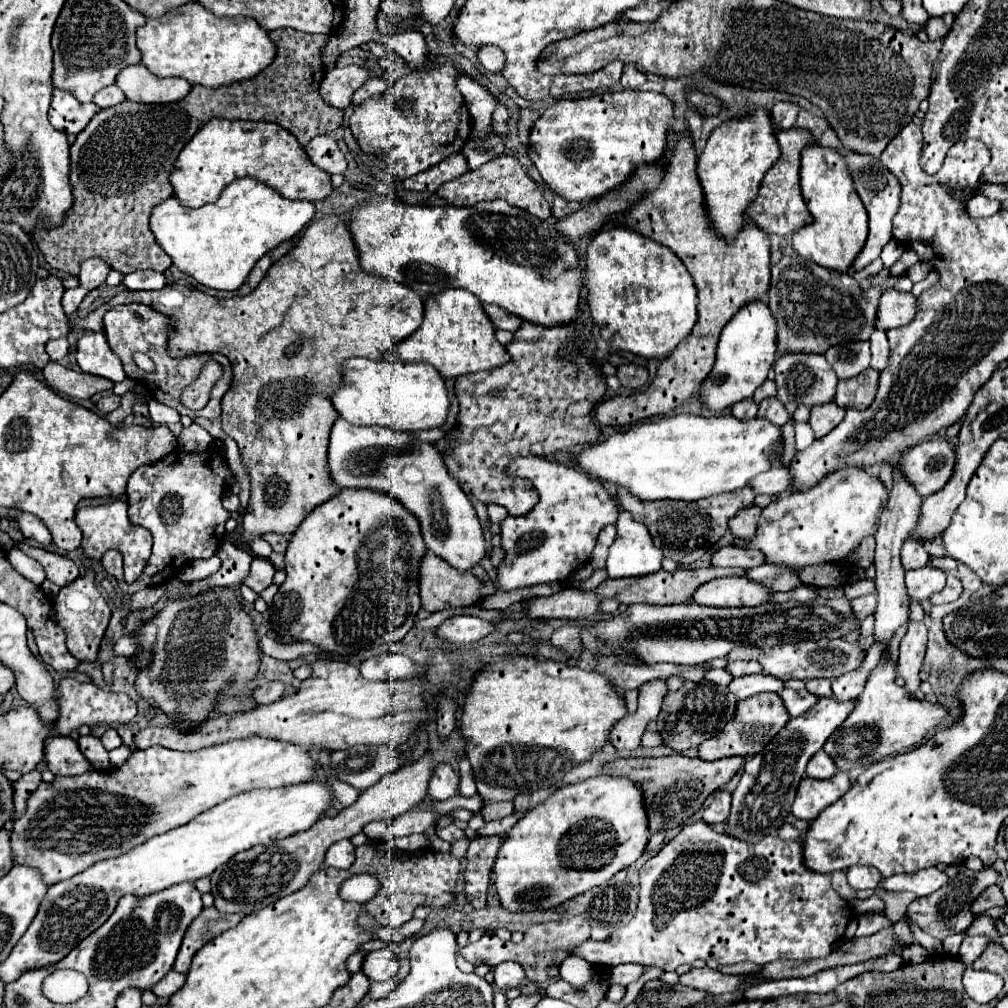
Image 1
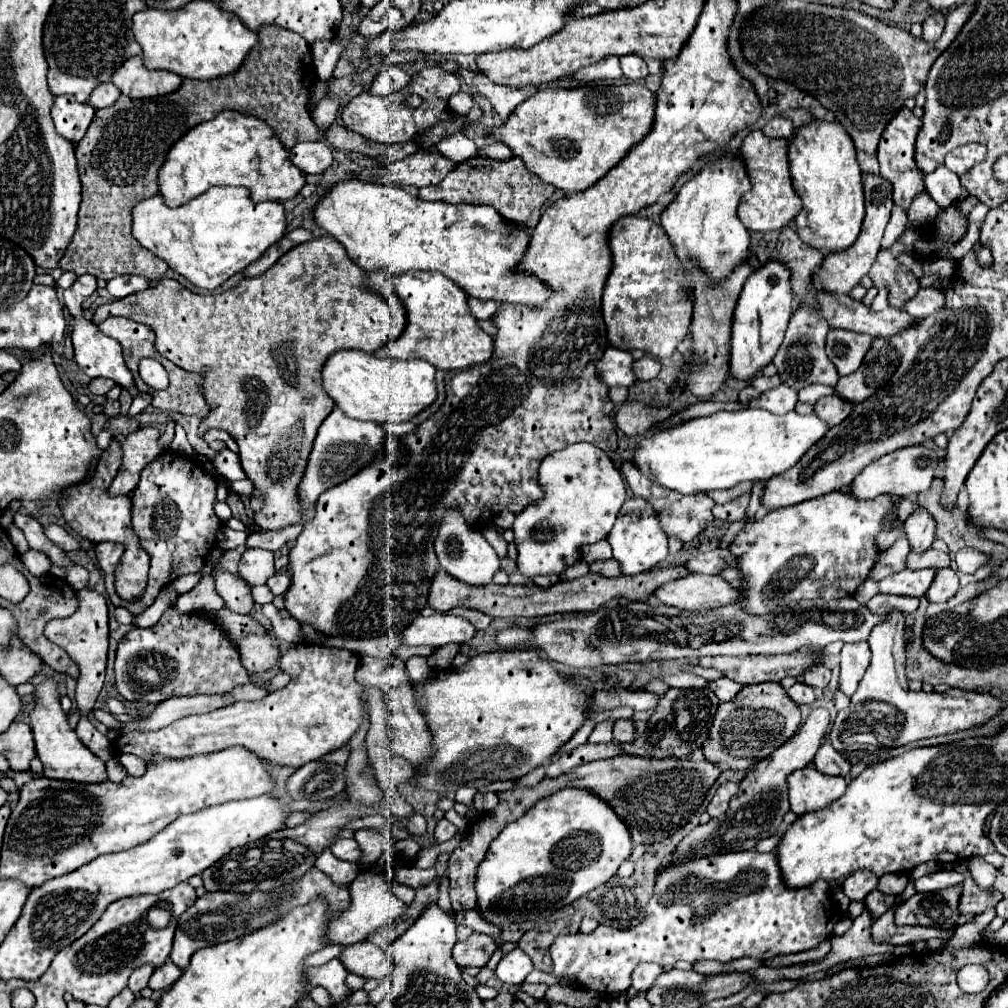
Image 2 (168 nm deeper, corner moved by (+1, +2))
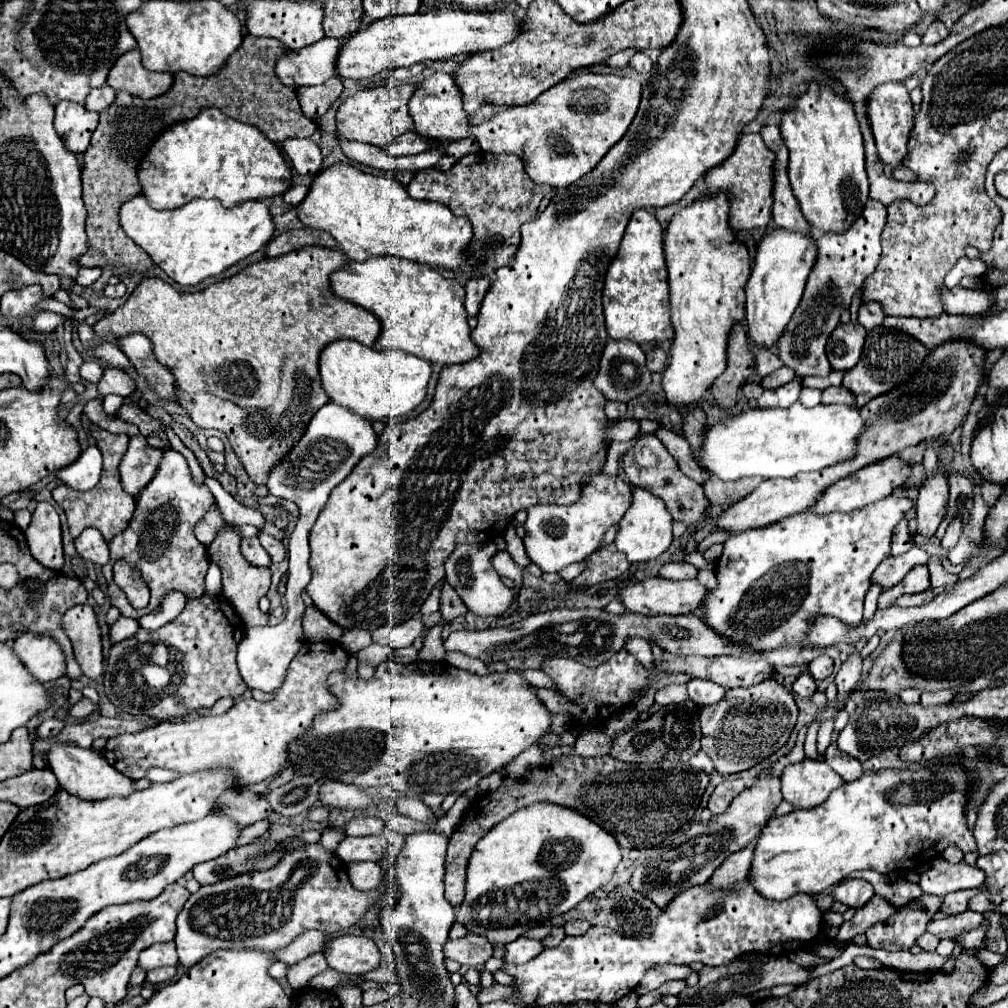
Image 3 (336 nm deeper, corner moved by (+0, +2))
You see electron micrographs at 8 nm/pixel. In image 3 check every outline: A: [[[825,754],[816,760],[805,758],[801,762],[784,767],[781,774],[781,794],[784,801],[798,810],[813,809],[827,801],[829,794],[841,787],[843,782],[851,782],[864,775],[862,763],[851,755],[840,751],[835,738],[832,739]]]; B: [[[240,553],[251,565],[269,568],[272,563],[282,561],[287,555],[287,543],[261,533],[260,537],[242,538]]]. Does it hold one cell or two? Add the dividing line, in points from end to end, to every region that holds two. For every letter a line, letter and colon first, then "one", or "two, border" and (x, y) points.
A: two, border (821, 758), (833, 769), (844, 781)
B: two, border (260, 536), (259, 541), (272, 562)

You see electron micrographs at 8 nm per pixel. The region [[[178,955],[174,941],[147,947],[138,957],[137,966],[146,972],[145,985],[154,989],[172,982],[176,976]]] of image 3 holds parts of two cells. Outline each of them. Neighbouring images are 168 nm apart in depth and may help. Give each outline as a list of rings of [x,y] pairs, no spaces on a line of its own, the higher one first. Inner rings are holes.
[[[174,941],[169,943],[157,943],[147,947],[138,957],[137,966],[143,972],[153,971],[159,967],[178,965],[178,955]]]
[[[168,965],[166,967],[159,967],[159,969],[153,969],[153,971],[146,972],[145,985],[153,985],[154,989],[172,982],[172,979],[176,976],[177,967]]]

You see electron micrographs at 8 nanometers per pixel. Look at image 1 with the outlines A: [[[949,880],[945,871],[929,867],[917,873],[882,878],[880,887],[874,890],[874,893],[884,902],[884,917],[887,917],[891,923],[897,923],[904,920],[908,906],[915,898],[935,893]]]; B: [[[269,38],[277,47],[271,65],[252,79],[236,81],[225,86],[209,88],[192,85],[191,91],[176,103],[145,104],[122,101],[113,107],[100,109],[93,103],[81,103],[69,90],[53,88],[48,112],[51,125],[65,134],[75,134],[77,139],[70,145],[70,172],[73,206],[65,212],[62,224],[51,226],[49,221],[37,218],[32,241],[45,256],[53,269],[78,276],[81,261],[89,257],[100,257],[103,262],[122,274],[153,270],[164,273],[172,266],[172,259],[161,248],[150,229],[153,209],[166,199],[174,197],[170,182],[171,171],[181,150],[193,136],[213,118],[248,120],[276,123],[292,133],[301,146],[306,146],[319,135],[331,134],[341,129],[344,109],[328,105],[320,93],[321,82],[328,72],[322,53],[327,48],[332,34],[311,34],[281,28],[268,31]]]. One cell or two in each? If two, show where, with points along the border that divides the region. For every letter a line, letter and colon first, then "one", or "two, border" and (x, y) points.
A: two, border (880, 888), (889, 892), (910, 891), (916, 897)
B: two, border (101, 110), (88, 121), (77, 135)

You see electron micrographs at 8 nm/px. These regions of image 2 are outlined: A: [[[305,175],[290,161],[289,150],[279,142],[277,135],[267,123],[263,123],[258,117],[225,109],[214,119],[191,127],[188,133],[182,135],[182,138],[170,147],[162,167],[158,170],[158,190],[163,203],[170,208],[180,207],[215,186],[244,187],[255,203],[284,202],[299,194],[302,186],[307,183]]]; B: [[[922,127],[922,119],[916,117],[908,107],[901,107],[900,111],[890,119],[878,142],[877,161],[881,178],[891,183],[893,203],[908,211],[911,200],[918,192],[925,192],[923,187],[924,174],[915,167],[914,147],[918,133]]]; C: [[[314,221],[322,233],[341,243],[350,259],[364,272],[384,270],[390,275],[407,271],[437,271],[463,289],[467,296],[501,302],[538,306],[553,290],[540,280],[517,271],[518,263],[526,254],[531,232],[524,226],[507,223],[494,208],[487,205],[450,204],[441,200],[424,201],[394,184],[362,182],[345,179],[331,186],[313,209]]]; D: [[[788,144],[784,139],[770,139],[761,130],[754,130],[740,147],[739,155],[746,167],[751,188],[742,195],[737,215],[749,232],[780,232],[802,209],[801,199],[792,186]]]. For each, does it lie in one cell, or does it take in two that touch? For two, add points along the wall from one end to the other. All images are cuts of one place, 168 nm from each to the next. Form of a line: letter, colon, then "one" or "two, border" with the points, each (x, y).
A: one
B: one
C: one
D: one

